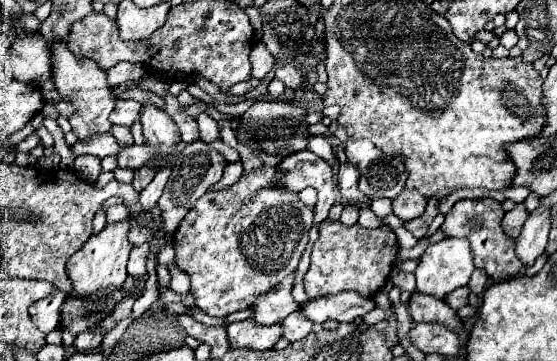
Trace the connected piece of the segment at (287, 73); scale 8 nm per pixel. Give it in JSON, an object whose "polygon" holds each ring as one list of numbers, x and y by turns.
{"polygon":[[293,62,289,64,279,64,275,68,275,78,279,78,287,88,297,90,303,84,303,72,299,66,295,66]]}

